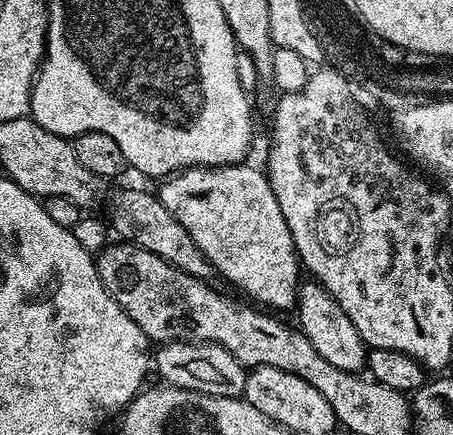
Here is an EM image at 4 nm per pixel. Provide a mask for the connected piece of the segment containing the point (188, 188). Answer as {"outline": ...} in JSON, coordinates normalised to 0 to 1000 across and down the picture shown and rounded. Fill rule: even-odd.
{"outline":[[[536,372],[510,384],[391,393],[351,423],[349,451],[419,536],[479,634],[486,630],[525,667],[541,669],[558,699],[592,710],[636,706],[642,697],[647,703],[667,648],[667,607],[589,400],[576,386],[572,393],[547,382]]]}

